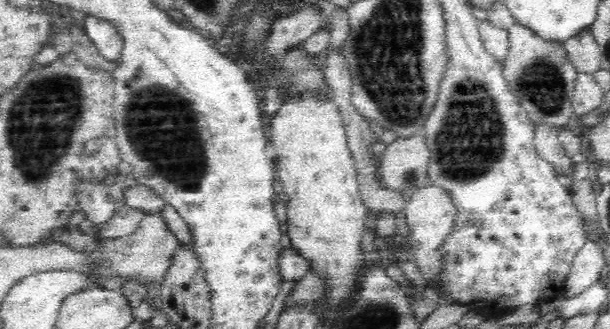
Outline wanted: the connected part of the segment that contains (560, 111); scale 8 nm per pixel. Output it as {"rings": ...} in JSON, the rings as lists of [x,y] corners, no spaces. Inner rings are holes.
{"rings":[[[517,23],[508,28],[508,41],[510,48],[502,64],[502,73],[511,92],[534,125],[560,130],[574,114],[572,98],[579,73],[566,56],[564,44],[547,43]]]}

